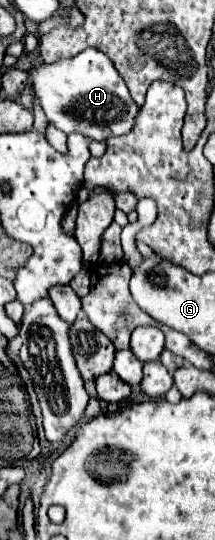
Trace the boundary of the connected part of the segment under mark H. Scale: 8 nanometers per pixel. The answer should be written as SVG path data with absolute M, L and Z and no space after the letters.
M86 48L74 58L42 64L34 68L30 76L38 104L44 108L48 122L66 134L84 132L92 140L108 140L110 136L128 134L136 124L140 106L132 100L130 90L110 58L100 50Z

